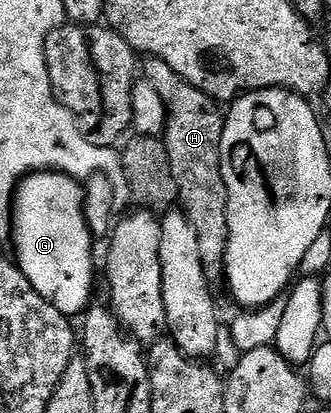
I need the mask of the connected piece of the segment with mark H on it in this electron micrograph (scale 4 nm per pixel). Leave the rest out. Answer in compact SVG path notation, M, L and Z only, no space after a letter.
M147 56L141 64L143 80L152 85L167 107L166 126L162 134L170 167L176 181L178 201L198 237L199 257L209 284L221 282L224 255L228 246L228 194L221 173L221 135L225 116L214 99L178 77L160 58Z

